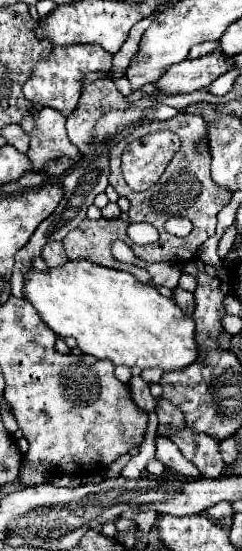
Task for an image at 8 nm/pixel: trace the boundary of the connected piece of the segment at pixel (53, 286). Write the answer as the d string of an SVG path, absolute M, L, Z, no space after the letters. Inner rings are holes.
M69 261L67 265L63 267L57 267L57 269L49 269L49 273L39 273L39 271L29 271L29 277L25 281L25 291L27 291L27 301L33 303L33 307L37 307L41 319L59 335L59 337L73 337L79 345L79 349L87 355L93 355L93 357L99 357L99 359L109 359L113 361L115 365L127 365L127 367L135 367L139 365L141 369L147 369L147 367L159 367L163 373L171 373L171 371L183 371L185 367L189 367L191 363L195 363L199 359L199 345L195 341L195 321L193 317L189 315L183 315L183 311L175 305L173 299L169 297L163 297L155 287L151 285L143 285L139 283L131 273L125 273L125 271L115 271L115 269L109 269L109 267L99 267L91 261Z

